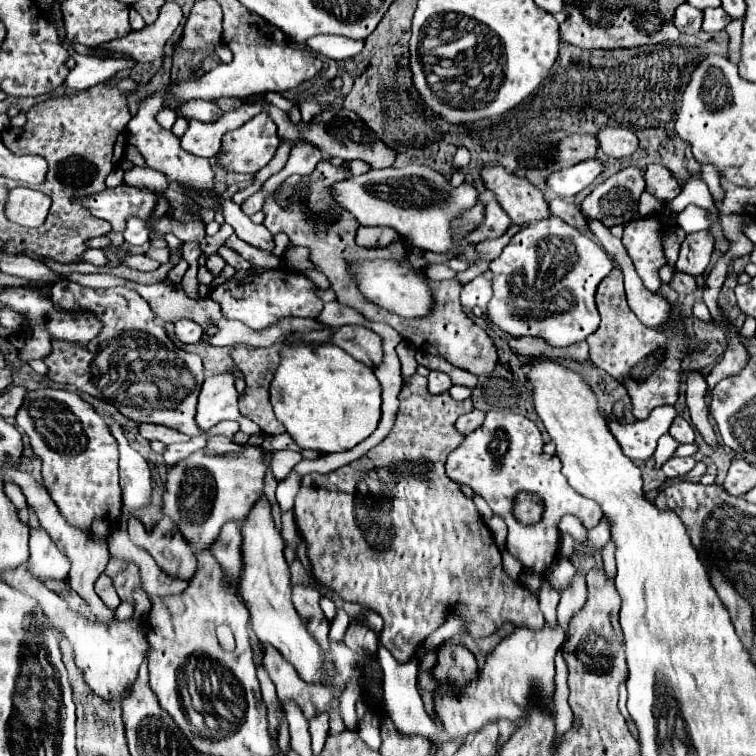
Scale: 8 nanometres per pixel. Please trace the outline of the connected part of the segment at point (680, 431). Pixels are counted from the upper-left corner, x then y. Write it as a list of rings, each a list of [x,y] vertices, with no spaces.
[[[681,415],[675,417],[675,421],[673,421],[669,433],[671,433],[679,443],[693,443],[693,439],[695,439],[693,427],[691,427],[691,425],[681,417]]]

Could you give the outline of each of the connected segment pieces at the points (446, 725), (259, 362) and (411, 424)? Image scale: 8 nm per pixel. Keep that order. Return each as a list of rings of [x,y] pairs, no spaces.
[[[547,625],[541,631],[531,629],[515,629],[509,637],[505,637],[485,659],[485,667],[479,671],[479,675],[469,681],[465,687],[457,685],[439,685],[435,695],[435,721],[443,725],[443,729],[449,733],[451,739],[463,741],[469,733],[479,731],[483,725],[497,721],[497,719],[523,719],[523,715],[529,711],[529,693],[535,689],[535,683],[539,691],[547,697],[553,695],[555,685],[554,656],[558,648],[563,644],[565,631],[557,625]]]
[[[275,343],[271,347],[265,347],[265,349],[253,349],[253,347],[247,347],[247,345],[237,345],[229,353],[231,359],[235,361],[235,367],[243,371],[245,381],[247,381],[247,387],[245,387],[243,395],[239,397],[239,411],[241,411],[243,417],[255,421],[265,435],[277,435],[277,433],[285,431],[285,427],[277,421],[277,417],[273,413],[273,407],[269,403],[269,385],[273,381],[273,377],[271,377],[273,369],[277,367],[277,361],[279,361],[279,357],[277,357],[279,349],[281,349],[279,343]]]
[[[413,373],[409,379],[403,379],[399,409],[389,435],[363,457],[327,475],[305,475],[301,479],[301,491],[295,497],[295,523],[299,535],[307,543],[307,555],[315,569],[315,579],[333,589],[341,599],[367,605],[379,613],[385,621],[381,643],[393,653],[393,657],[397,657],[397,661],[409,661],[417,645],[451,615],[461,617],[467,633],[479,639],[489,633],[487,615],[491,623],[497,621],[491,617],[499,613],[499,623],[509,621],[519,627],[523,601],[523,625],[535,625],[535,611],[531,611],[533,607],[529,601],[525,603],[525,599],[533,595],[525,591],[519,593],[519,585],[505,575],[501,553],[497,553],[497,545],[473,501],[445,475],[447,455],[465,439],[465,435],[455,429],[455,421],[467,411],[473,411],[471,399],[455,401],[449,393],[431,395],[427,389],[427,377]]]

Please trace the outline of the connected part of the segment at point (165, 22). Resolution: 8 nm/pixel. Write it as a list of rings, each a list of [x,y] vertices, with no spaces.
[[[165,3],[161,7],[159,19],[141,29],[141,31],[131,31],[129,35],[111,41],[109,45],[101,45],[99,51],[119,51],[119,53],[129,53],[135,61],[139,63],[147,63],[147,61],[155,61],[157,57],[163,55],[163,47],[167,43],[167,39],[173,35],[173,31],[177,29],[179,21],[181,21],[183,13],[181,7],[175,3]]]

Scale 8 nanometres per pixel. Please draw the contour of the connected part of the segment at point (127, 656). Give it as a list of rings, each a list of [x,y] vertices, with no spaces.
[[[23,563],[21,567],[3,575],[3,581],[7,585],[23,591],[25,595],[33,597],[39,603],[39,607],[43,609],[43,615],[51,621],[53,631],[69,639],[73,653],[75,653],[75,663],[83,671],[85,683],[91,689],[91,693],[101,697],[107,703],[109,701],[123,701],[129,687],[137,679],[141,663],[147,659],[149,643],[145,641],[143,625],[137,619],[129,619],[129,621],[117,621],[115,619],[111,623],[103,623],[103,621],[97,621],[97,619],[83,617],[81,613],[69,609],[65,599],[61,599],[55,591],[47,589],[43,581],[35,579],[29,573],[27,563]]]

